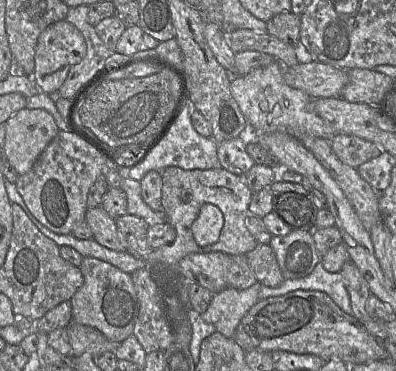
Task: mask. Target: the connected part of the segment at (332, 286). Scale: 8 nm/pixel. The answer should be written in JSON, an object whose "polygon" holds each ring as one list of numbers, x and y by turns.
{"polygon":[[322,263,314,267,306,277,285,279,277,287,262,285,258,294,259,299,281,296,294,290,317,290,325,292,345,313,353,315,349,294,343,283,340,272,328,272]]}

